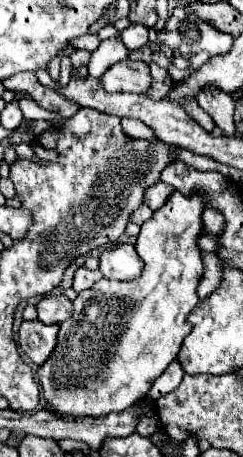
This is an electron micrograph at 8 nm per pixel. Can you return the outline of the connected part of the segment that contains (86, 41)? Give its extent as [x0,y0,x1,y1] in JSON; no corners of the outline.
[70,34,100,52]

